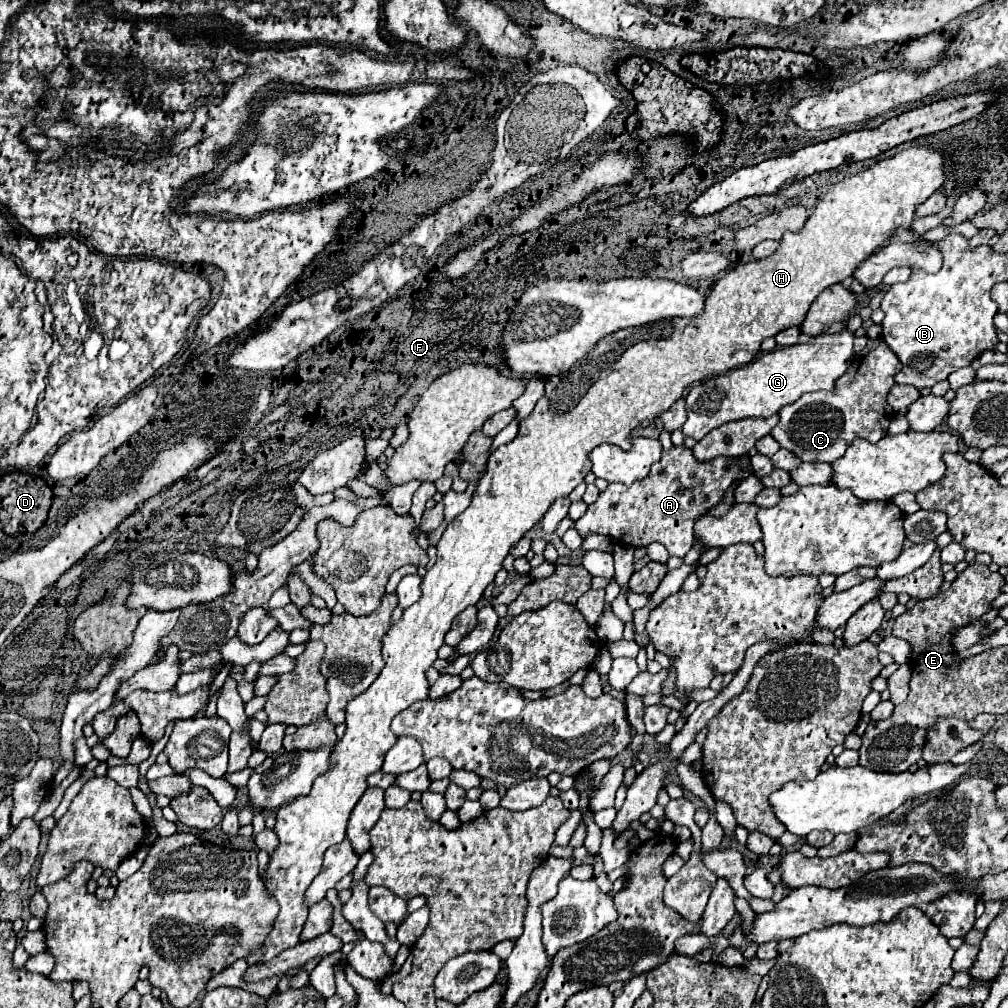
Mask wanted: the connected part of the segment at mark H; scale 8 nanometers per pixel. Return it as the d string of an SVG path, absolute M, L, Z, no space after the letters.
M910 146L908 150L902 150L902 152L898 152L898 154L892 156L892 158L878 160L878 162L876 162L874 166L870 166L868 170L858 172L858 174L852 174L852 176L840 180L838 184L834 184L834 186L830 188L830 192L826 192L826 196L820 198L820 202L816 204L816 208L814 208L812 214L808 216L806 224L804 224L798 232L786 232L786 234L784 234L784 238L780 240L778 250L776 250L772 256L762 258L762 260L750 260L750 262L746 262L746 264L738 264L738 266L736 266L734 270L730 270L728 274L724 274L722 278L714 280L710 294L706 294L706 298L704 298L704 312L702 312L700 316L694 316L694 318L666 318L666 320L658 320L658 322L652 322L652 324L646 324L646 326L640 326L640 328L624 328L624 330L612 332L612 334L604 336L582 360L578 360L578 362L570 368L570 372L564 372L564 374L558 374L558 376L552 376L552 378L546 380L546 394L538 400L538 404L534 406L532 414L526 416L524 420L520 420L520 424L518 424L518 436L516 436L512 442L508 442L508 444L504 444L504 446L500 446L500 448L496 448L496 450L492 452L492 456L490 456L490 460L488 460L486 476L482 476L482 480L478 482L478 488L476 488L476 492L474 492L474 496L472 496L470 506L468 506L464 512L460 512L460 514L446 526L446 530L444 530L444 534L442 534L442 538L440 538L440 542L438 542L438 546L436 546L438 558L436 558L434 566L428 568L428 572L426 572L426 576L424 576L420 600L414 602L410 608L406 608L406 610L402 612L402 618L400 618L396 624L392 624L390 630L384 634L384 638L382 638L382 656L384 656L384 662L386 662L386 664L384 664L380 676L372 682L372 686L370 686L366 692L362 692L360 696L356 696L356 698L352 698L352 700L348 702L348 706L346 706L346 734L344 734L342 740L338 740L338 744L336 744L336 748L334 748L334 762L336 762L336 764L332 766L330 772L322 774L322 776L314 782L314 786L312 786L312 790L310 790L308 796L298 796L296 800L292 800L292 802L288 802L288 804L282 804L282 808L278 810L276 826L274 826L274 832L276 832L276 836L278 836L278 848L270 854L270 862L268 862L268 866L266 866L266 876L264 876L264 886L266 886L268 894L276 898L276 902L278 902L278 906L280 906L280 912L278 912L278 916L276 916L276 920L274 920L274 926L272 926L270 934L268 934L266 940L262 942L262 946L246 956L246 962L248 962L248 964L264 964L264 962L270 962L270 960L272 960L274 956L278 956L282 950L292 948L292 946L296 946L296 944L300 942L300 932L302 932L302 926L304 926L306 916L308 916L308 908L306 908L306 904L304 904L304 892L306 892L306 888L312 884L312 880L318 876L320 866L322 866L324 852L326 852L332 844L338 844L338 842L342 842L342 840L346 838L346 824L348 824L350 812L352 812L352 808L356 806L356 802L360 800L360 796L364 794L364 790L368 788L366 778L382 768L384 754L388 752L388 748L394 746L396 734L390 730L392 718L394 718L396 714L400 714L402 710L406 710L410 704L428 698L430 684L428 684L428 680L426 680L424 670L430 668L432 662L438 658L438 648L444 644L444 636L446 636L446 632L450 630L452 620L454 620L464 608L476 606L478 600L482 598L484 588L486 588L490 582L494 582L494 576L496 576L496 572L502 568L502 560L506 558L510 546L516 544L542 516L544 516L544 518L542 518L542 530L548 532L548 534L552 534L554 528L556 528L556 524L568 514L570 498L560 498L560 496L568 496L568 494L584 480L584 476L590 472L588 454L590 454L596 446L600 446L600 444L616 444L616 446L626 446L626 448L630 448L630 440L632 440L632 438L630 438L630 432L632 432L636 426L640 426L644 420L650 420L650 422L652 422L656 416L660 416L662 412L666 412L666 408L670 408L678 398L682 398L684 388L688 388L690 384L700 382L700 380L704 380L704 378L708 378L708 376L718 376L718 374L724 374L724 372L728 372L728 370L732 370L732 368L738 368L738 366L748 364L748 362L758 354L760 344L762 344L764 338L776 336L778 332L782 332L782 330L786 330L786 328L790 328L790 326L800 326L802 320L806 318L806 312L808 312L810 304L814 302L814 298L816 298L822 290L826 290L828 286L838 284L838 282L842 282L844 278L852 276L852 274L854 274L854 268L858 268L858 264L860 264L862 260L866 260L882 242L886 242L888 238L892 238L892 236L896 234L896 228L898 228L898 226L910 228L910 224L912 224L912 220L914 220L914 210L916 210L916 206L922 204L934 190L938 190L942 182L944 182L944 158L942 158L940 152L932 150L930 146L918 146L918 148L916 148L916 146Z

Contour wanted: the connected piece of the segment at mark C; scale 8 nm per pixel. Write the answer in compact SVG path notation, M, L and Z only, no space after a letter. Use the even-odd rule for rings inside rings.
M868 338L868 344L856 358L844 376L836 382L836 392L810 392L800 396L794 404L784 406L778 416L780 422L772 428L774 440L794 452L802 462L834 462L844 456L854 438L866 438L878 442L886 436L886 424L890 426L894 410L886 402L888 390L894 384L894 374L902 368L900 360L886 348L880 338Z

